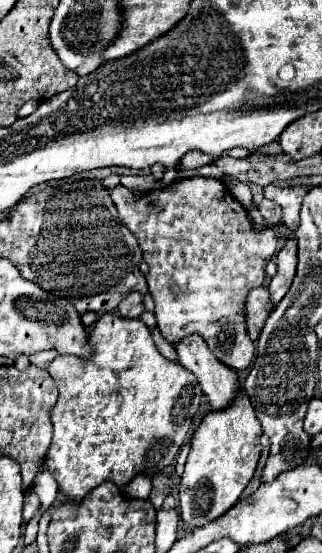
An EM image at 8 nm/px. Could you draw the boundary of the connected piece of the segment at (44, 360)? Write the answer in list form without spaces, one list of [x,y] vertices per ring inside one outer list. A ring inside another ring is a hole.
[[[53,349],[51,351],[43,351],[43,353],[35,353],[35,355],[31,355],[29,359],[31,359],[31,365],[35,365],[35,367],[39,367],[39,369],[45,369],[55,357],[57,357],[59,353],[55,353]]]

